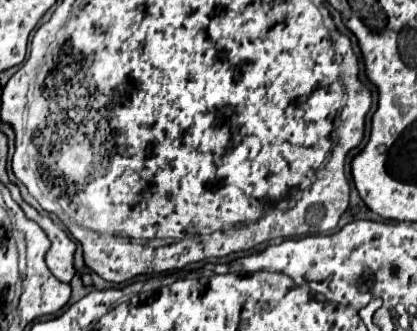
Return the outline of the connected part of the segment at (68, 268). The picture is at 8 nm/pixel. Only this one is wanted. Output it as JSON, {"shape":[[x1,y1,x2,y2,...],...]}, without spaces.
{"shape":[[34,216,32,218,48,236,50,240,50,248,46,252,46,264,50,268,50,272,62,280,62,282,70,282,74,276,74,250,76,244,68,238,68,234,64,230,60,230,48,216]]}

